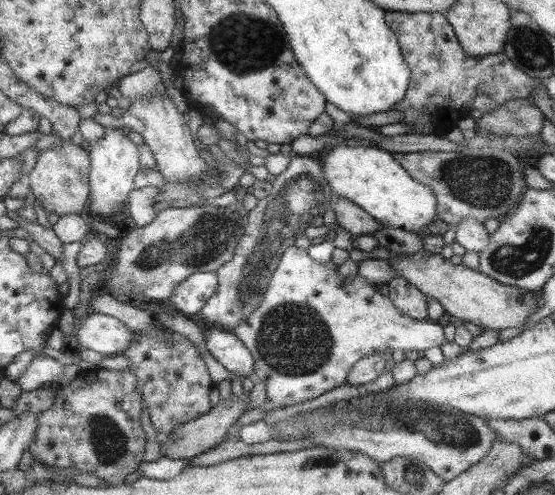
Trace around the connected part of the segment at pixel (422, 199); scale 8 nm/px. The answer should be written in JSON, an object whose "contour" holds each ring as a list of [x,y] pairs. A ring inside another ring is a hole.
{"contour":[[[337,145],[322,158],[323,179],[330,185],[331,195],[344,197],[368,215],[380,221],[383,227],[420,234],[438,218],[438,201],[426,184],[418,183],[407,175],[406,169],[381,148],[374,145]]]}

